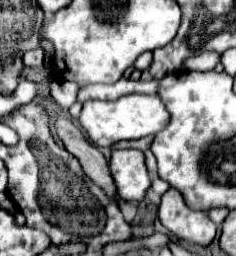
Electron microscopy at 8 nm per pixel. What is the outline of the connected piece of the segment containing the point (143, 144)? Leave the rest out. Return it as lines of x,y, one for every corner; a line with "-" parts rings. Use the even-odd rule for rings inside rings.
144,136
144,138
138,138
138,140
124,140
124,142
118,142
116,146
112,148
138,148
138,150
148,150
150,144
152,144
154,136

